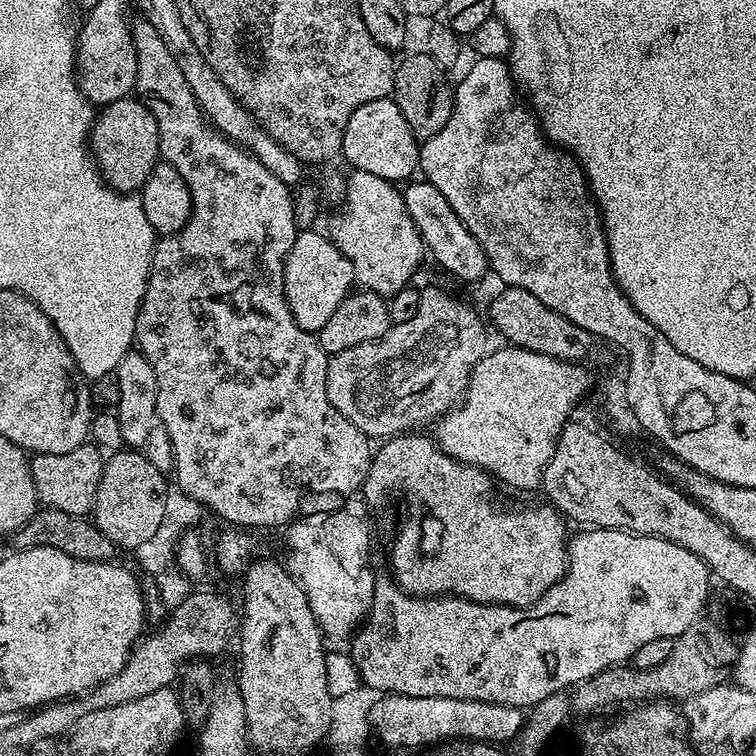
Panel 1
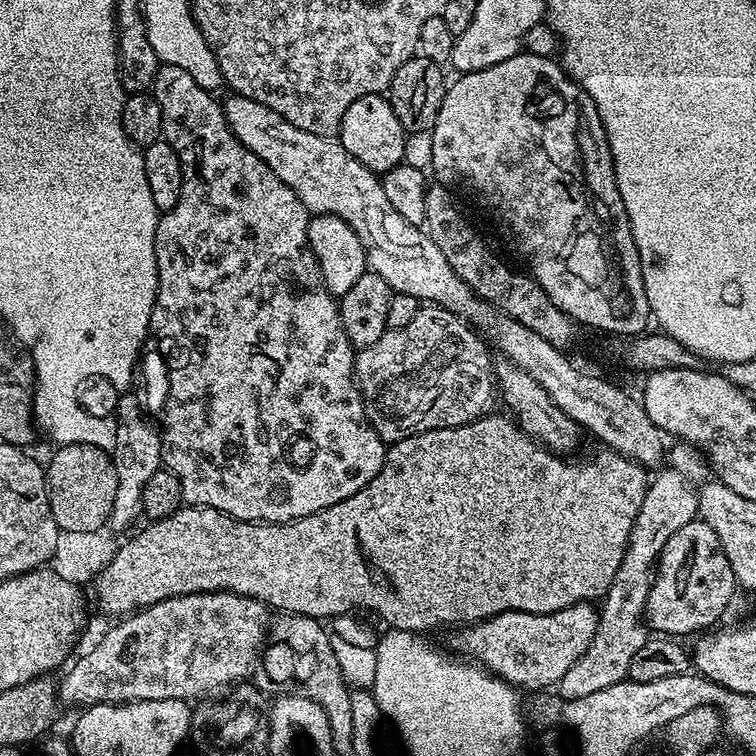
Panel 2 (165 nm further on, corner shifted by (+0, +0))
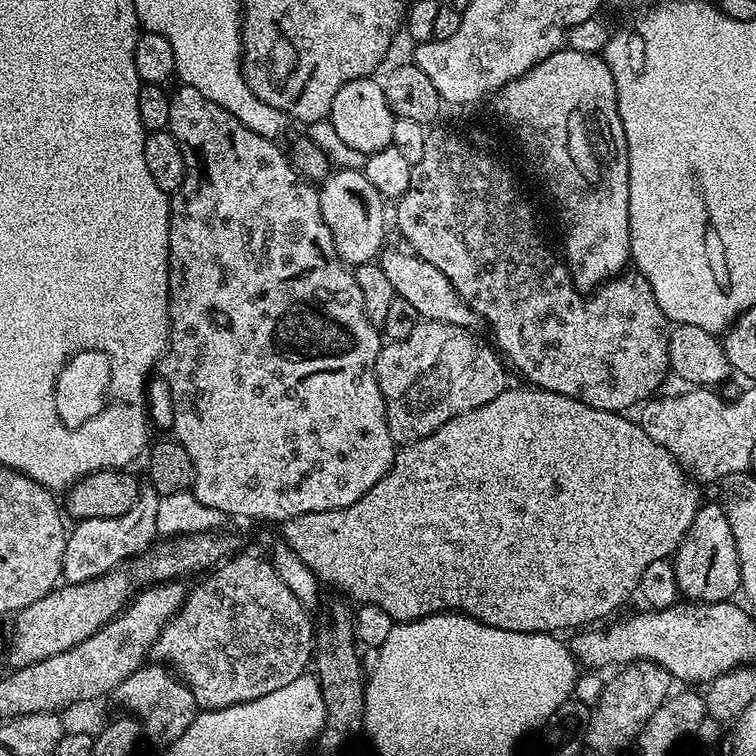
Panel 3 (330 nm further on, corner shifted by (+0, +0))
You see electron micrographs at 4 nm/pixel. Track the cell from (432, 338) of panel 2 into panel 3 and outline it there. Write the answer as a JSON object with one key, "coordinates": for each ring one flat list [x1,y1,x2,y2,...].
{"coordinates":[[426,320,410,333,410,338,390,340,381,347,376,359,376,381,386,406,390,438,397,446,413,444,434,434,434,430,450,422,450,418,478,410,478,406,486,406,486,402,494,402,494,398,509,387,510,380,504,373,505,361,491,347,488,349,486,345,479,344,472,336,475,335,469,329]]}

